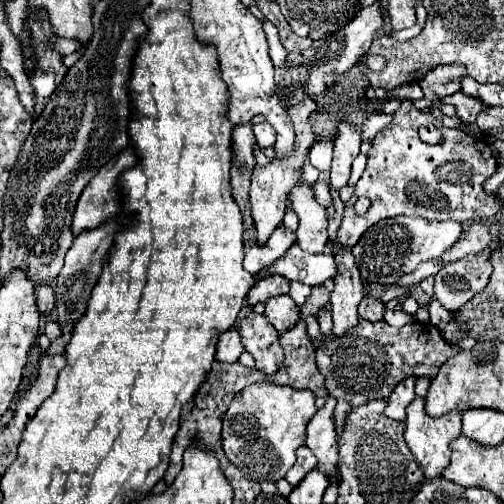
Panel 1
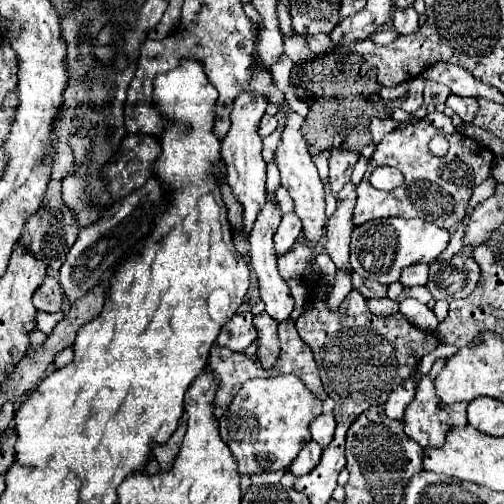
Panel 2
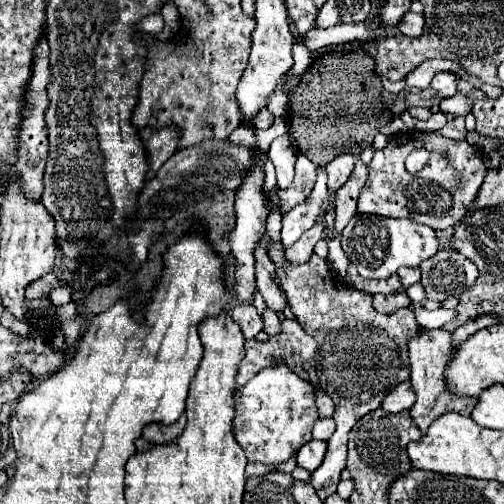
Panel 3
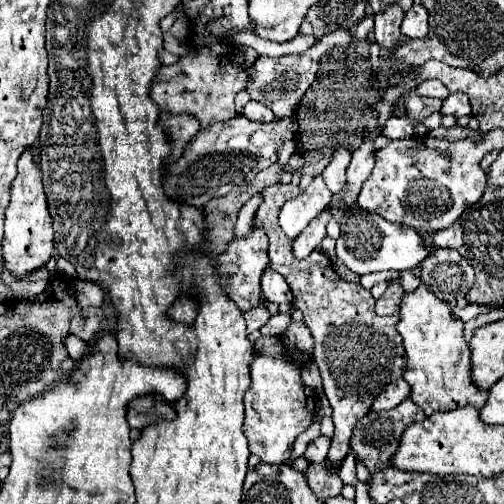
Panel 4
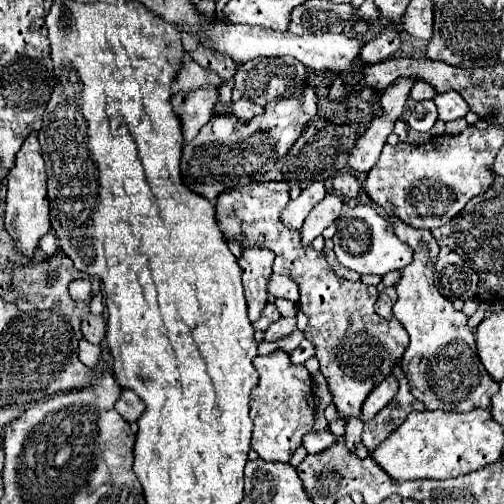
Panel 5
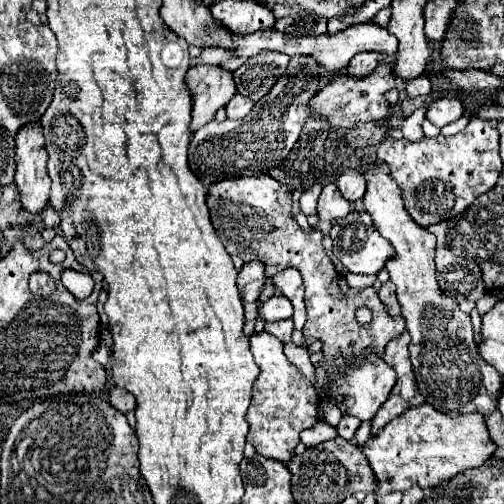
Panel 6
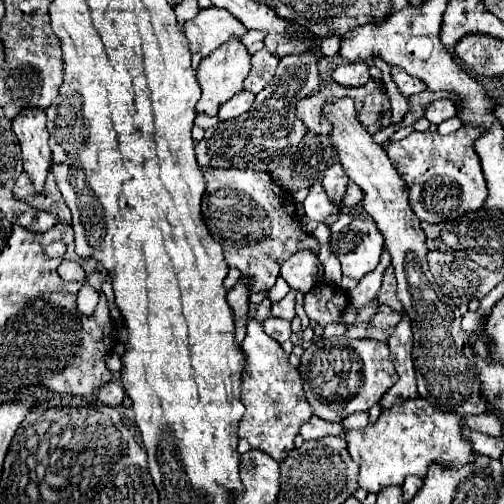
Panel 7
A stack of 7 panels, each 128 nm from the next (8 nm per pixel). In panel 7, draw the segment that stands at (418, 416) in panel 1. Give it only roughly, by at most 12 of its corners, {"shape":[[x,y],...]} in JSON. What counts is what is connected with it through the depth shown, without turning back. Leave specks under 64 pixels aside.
{"shape":[[352,100],[322,112],[364,192],[412,320],[418,394],[488,412],[458,306],[426,264],[426,234]]}

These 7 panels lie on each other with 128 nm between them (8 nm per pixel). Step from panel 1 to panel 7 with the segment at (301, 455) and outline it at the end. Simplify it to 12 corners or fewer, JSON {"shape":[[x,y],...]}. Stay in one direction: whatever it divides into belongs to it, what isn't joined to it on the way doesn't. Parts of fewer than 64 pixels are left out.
{"shape":[[318,416],[302,424],[304,440],[340,436],[342,424],[320,420]]}

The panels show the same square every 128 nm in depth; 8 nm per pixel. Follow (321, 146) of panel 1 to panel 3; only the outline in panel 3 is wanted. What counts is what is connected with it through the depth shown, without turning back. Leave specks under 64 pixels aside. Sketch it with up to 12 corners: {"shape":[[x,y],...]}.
{"shape":[[326,172],[310,196],[282,216],[282,244],[290,246],[320,220],[330,196]]}

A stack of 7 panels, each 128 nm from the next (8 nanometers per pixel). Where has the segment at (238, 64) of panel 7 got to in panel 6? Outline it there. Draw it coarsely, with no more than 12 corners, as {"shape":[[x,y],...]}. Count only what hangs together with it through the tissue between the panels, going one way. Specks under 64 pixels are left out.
{"shape":[[194,66],[190,130],[214,120],[236,94],[234,72]]}

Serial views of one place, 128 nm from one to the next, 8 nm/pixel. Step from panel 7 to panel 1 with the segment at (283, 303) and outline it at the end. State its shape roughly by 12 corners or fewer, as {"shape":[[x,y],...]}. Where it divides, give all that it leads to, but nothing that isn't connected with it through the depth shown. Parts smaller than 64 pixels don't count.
{"shape":[[238,328],[220,334],[216,360],[236,362],[244,344]]}

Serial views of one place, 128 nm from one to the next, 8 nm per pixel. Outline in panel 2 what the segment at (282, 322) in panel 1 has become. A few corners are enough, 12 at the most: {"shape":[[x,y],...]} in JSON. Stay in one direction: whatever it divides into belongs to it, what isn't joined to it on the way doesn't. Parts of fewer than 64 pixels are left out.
{"shape":[[266,202],[250,232],[250,264],[266,312],[282,322],[294,308],[276,268],[282,212]]}

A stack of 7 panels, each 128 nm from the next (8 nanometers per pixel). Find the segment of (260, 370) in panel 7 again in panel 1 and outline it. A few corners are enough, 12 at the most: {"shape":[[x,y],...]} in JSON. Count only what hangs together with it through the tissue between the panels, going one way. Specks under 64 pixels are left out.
{"shape":[[278,384],[238,392],[222,450],[278,482],[306,442],[316,396]]}

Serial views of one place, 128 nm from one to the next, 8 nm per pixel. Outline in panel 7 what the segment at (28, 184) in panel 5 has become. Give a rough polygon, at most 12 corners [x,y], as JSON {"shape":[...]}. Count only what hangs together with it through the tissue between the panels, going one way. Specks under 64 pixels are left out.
{"shape":[[44,110],[12,118],[24,170],[40,192],[50,166]]}

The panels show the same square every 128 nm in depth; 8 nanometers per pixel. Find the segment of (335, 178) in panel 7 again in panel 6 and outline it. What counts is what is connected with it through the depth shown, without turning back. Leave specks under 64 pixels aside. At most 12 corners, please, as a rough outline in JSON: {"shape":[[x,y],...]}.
{"shape":[[330,180],[318,200],[320,220],[350,214],[352,204]]}

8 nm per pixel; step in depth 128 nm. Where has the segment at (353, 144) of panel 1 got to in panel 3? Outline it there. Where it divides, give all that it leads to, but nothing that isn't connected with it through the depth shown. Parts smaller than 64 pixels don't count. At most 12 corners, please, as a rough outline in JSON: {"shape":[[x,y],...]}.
{"shape":[[340,154],[326,164],[328,188],[336,192],[350,178],[356,158]]}

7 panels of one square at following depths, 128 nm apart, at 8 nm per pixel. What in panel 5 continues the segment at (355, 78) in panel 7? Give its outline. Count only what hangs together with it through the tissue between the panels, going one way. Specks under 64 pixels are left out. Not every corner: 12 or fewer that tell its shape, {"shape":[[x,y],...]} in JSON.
{"shape":[[384,30],[360,50],[362,64],[390,58],[400,46],[394,30]]}

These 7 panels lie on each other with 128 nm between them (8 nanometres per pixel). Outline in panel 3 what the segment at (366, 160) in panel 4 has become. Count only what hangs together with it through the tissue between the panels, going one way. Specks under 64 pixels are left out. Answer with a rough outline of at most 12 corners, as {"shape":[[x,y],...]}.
{"shape":[[368,166],[354,172],[336,192],[336,226],[342,232],[356,214],[356,200],[368,180]]}

